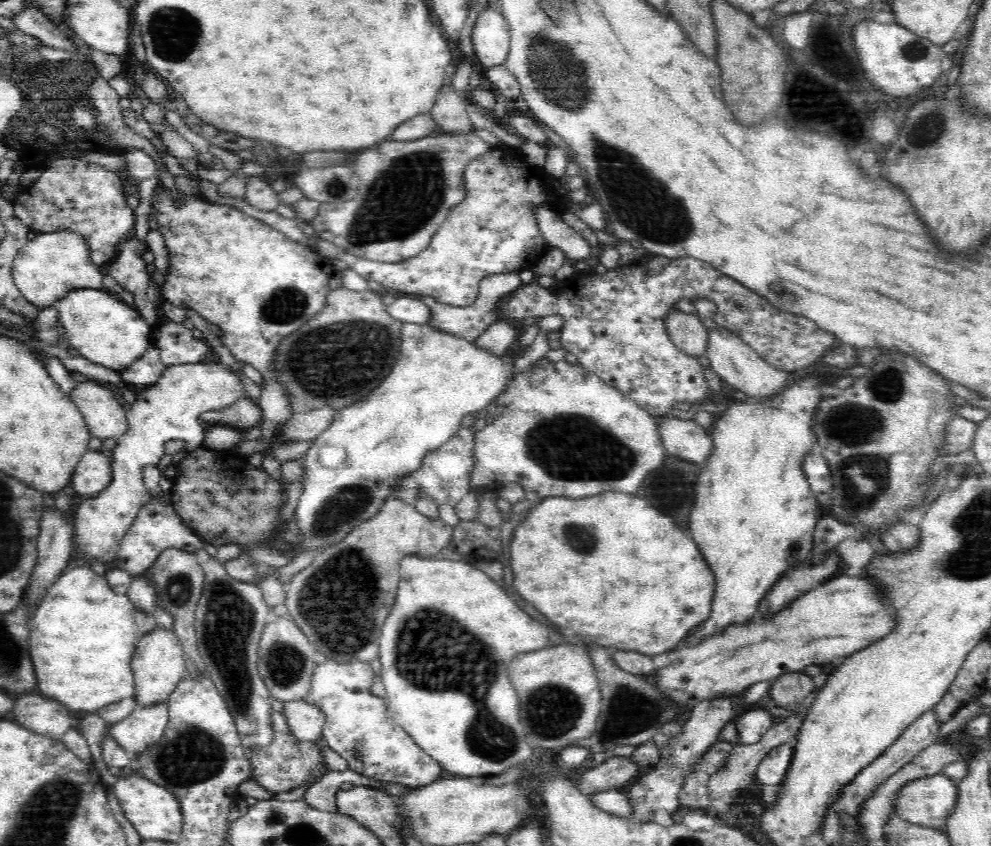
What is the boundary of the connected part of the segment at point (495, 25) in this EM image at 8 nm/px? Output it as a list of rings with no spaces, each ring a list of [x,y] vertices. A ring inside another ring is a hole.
[[[488,8],[479,13],[472,29],[476,58],[486,66],[498,66],[508,58],[511,34],[506,19],[498,10]]]

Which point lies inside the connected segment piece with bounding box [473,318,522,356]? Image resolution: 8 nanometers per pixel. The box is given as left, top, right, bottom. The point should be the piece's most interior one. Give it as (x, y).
(498, 337)

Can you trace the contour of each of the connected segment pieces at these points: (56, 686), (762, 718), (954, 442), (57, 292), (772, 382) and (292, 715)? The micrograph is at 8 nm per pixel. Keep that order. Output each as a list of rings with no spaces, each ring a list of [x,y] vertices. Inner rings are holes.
[[[71,566],[46,591],[26,622],[30,628],[29,647],[40,692],[62,702],[69,710],[88,714],[107,705],[135,696],[131,662],[141,633],[136,630],[133,604],[125,594],[118,594],[104,575],[98,575],[90,566]]]
[[[763,708],[743,713],[735,721],[738,732],[736,747],[757,744],[762,739],[763,734],[770,730],[770,727],[774,724],[772,718],[767,710]]]
[[[956,416],[943,424],[943,437],[937,454],[957,454],[971,448],[971,438],[975,432],[975,422]]]
[[[58,230],[58,232],[37,233],[34,240],[30,240],[24,245],[13,261],[11,276],[22,296],[28,302],[41,308],[51,306],[73,290],[84,289],[86,286],[102,286],[104,276],[100,272],[104,274],[102,267],[92,263],[90,247],[88,247],[85,239],[72,230]]]
[[[722,326],[718,328],[718,332],[710,332],[710,344],[706,344],[706,356],[710,360],[713,372],[716,372],[726,384],[730,384],[736,390],[741,390],[744,394],[773,395],[789,383],[789,375],[786,371],[777,369],[758,356],[750,344],[728,327]]]
[[[307,701],[286,702],[283,714],[292,737],[296,737],[298,741],[318,744],[318,740],[323,736],[323,726],[326,720],[320,707]]]

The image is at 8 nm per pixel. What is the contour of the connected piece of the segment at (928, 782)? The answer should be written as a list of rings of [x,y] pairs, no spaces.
[[[940,773],[924,775],[918,779],[910,779],[899,788],[892,810],[896,815],[909,823],[922,823],[925,826],[946,826],[946,820],[954,810],[955,781]]]

